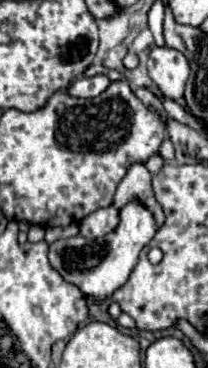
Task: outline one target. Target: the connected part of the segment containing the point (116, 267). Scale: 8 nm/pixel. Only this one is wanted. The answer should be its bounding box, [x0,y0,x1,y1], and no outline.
[48,203,156,303]

